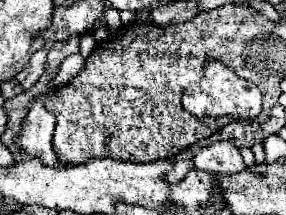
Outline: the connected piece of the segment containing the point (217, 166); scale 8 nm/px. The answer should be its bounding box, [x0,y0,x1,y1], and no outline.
[194,142,246,174]

